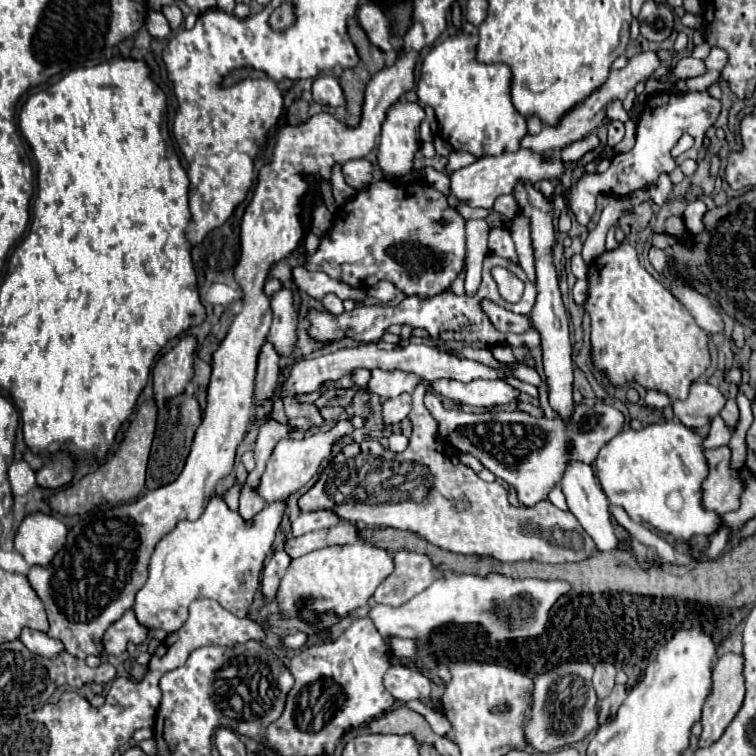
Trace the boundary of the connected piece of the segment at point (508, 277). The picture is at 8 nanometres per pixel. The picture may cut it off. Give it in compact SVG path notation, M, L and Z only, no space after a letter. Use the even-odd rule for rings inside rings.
M493 268L493 280L497 282L499 294L501 294L501 298L505 302L513 304L513 302L521 300L525 284L519 278L515 278L509 270L505 270L505 268Z

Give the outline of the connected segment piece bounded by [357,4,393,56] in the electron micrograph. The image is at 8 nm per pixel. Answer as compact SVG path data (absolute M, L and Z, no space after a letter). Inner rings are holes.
M365 4L359 8L359 24L365 30L367 38L371 40L371 44L379 50L383 50L387 56L393 56L393 48L389 44L389 30L387 30L387 18L381 12L379 6L375 4Z

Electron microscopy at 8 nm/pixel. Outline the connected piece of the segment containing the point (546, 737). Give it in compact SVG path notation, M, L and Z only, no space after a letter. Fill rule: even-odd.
M567 662L535 678L533 688L533 706L529 720L525 724L525 740L537 752L553 752L557 748L569 746L583 740L591 730L599 726L597 720L597 696L591 686L593 666L589 662ZM549 702L549 714L547 714Z

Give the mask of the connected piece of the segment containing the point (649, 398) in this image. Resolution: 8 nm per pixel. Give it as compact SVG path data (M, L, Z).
M647 390L647 396L645 396L645 404L651 406L651 408L665 408L669 404L669 398L657 390Z

